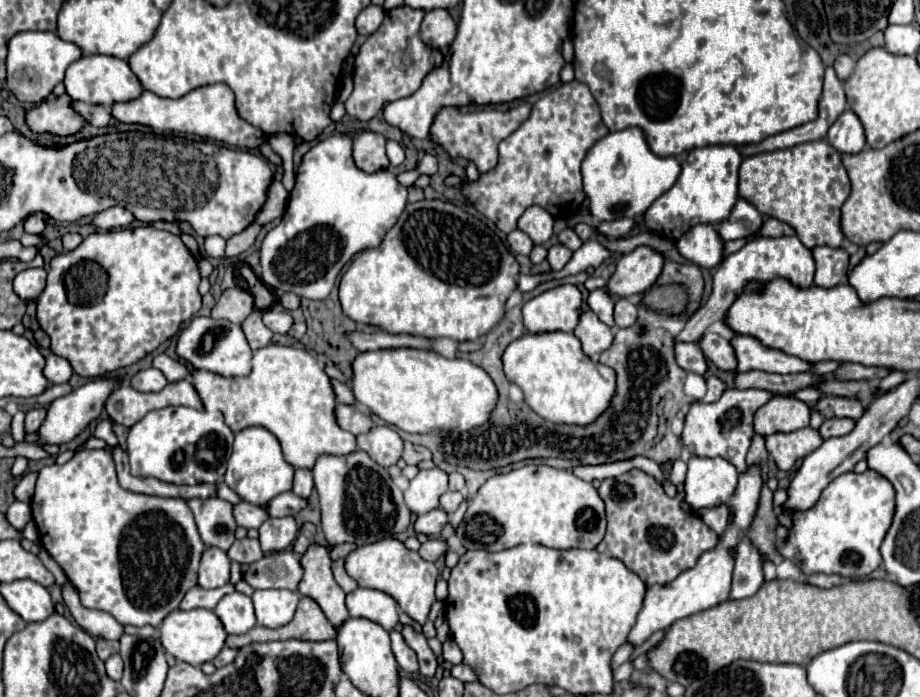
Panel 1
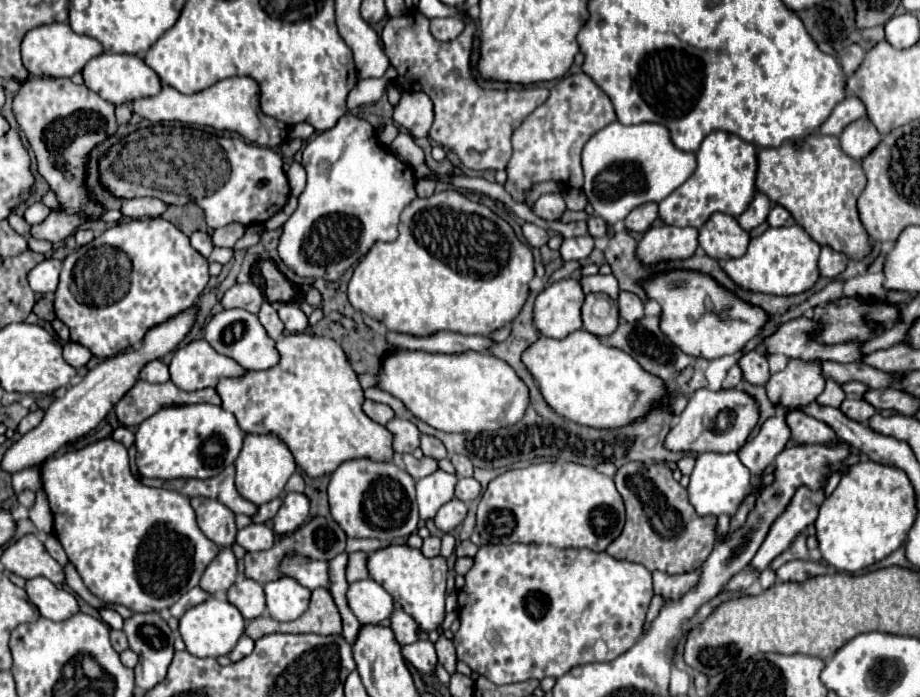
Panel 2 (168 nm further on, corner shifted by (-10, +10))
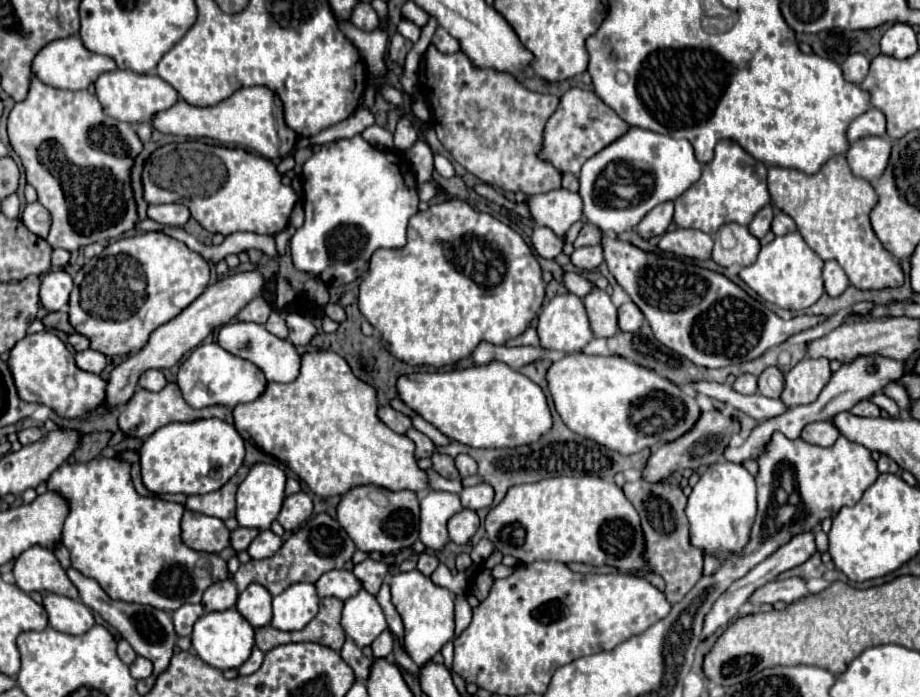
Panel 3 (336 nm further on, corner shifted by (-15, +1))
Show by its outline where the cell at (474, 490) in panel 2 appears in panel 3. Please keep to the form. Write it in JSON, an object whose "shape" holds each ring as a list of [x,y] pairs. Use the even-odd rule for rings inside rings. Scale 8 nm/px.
{"shape":[[[481,482],[481,484],[477,484],[477,486],[463,488],[463,492],[461,492],[459,496],[461,496],[463,508],[479,510],[479,508],[487,508],[487,506],[491,506],[495,492],[493,492],[493,486],[489,486],[487,482]]]}

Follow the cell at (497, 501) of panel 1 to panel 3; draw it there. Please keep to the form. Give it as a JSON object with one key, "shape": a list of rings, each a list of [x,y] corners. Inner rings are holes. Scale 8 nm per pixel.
{"shape":[[[559,476],[533,484],[509,488],[499,506],[485,520],[487,536],[501,554],[511,554],[519,562],[557,560],[591,566],[613,566],[619,574],[645,578],[661,592],[663,578],[645,560],[645,538],[639,514],[625,498],[623,490],[595,476]]]}

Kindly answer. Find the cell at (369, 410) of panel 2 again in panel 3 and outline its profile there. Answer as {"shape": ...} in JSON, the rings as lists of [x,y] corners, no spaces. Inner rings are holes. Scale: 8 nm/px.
{"shape":[[[391,406],[381,408],[381,410],[379,410],[379,418],[381,418],[391,430],[395,430],[395,432],[399,432],[399,434],[405,434],[405,432],[411,428],[411,418],[405,416],[405,414],[401,414],[401,412],[397,412],[397,410],[393,410]]]}

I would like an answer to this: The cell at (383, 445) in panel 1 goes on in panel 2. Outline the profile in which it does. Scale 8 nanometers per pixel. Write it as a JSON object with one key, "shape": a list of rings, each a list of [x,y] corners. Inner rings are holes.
{"shape":[[[392,419],[386,423],[386,429],[392,433],[392,449],[394,453],[412,453],[416,447],[420,447],[420,433],[414,423],[408,419]]]}

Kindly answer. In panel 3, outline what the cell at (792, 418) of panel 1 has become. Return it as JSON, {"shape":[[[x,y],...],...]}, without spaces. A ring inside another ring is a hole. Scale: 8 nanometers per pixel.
{"shape":[[[805,356],[785,376],[785,390],[781,394],[783,404],[785,406],[811,404],[825,388],[829,378],[831,378],[831,370],[827,358]]]}

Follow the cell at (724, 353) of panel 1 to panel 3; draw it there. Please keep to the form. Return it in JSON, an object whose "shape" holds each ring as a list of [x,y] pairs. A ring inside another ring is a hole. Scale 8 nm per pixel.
{"shape":[[[771,366],[759,376],[759,394],[767,398],[779,398],[785,386],[785,376],[779,372],[779,368]]]}

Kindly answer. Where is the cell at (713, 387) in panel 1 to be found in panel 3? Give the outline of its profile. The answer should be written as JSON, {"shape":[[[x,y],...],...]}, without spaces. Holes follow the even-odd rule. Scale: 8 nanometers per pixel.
{"shape":[[[741,374],[735,384],[733,390],[741,392],[741,394],[755,394],[757,392],[757,378],[753,374]]]}

